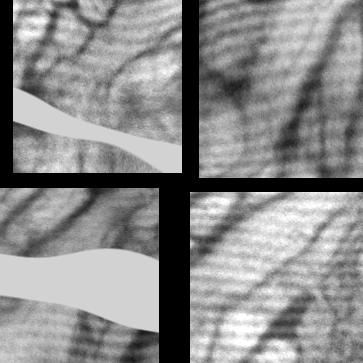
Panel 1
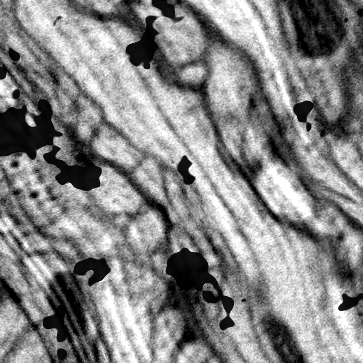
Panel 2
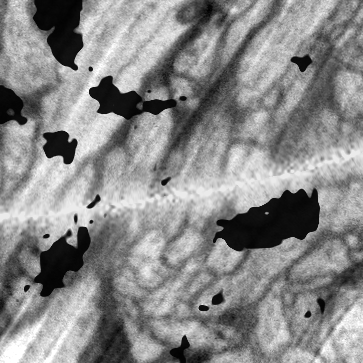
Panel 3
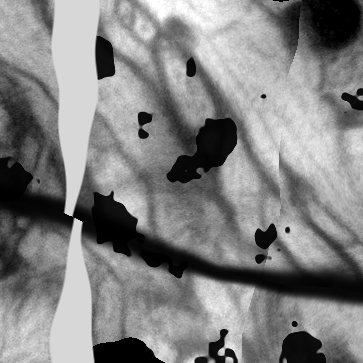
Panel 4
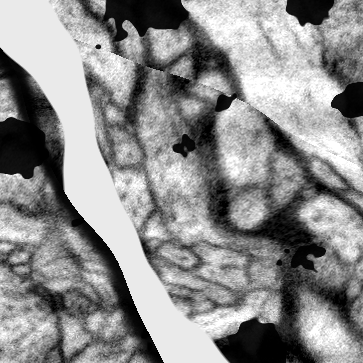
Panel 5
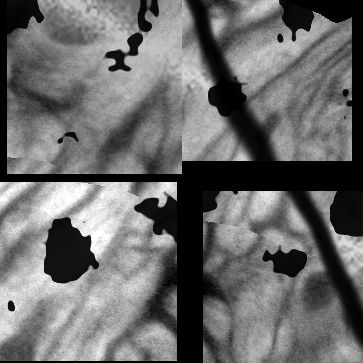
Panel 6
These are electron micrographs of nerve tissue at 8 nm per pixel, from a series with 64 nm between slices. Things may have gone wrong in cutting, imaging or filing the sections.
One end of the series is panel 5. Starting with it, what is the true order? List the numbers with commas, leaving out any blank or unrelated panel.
5, 3, 4, 1, 6, 2

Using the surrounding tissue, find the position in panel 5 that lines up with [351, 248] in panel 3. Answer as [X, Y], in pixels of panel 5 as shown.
[26, 263]

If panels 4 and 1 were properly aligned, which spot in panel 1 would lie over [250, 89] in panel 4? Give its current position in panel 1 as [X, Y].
[327, 0]

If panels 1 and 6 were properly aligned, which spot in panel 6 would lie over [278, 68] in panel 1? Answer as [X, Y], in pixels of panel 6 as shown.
[108, 95]

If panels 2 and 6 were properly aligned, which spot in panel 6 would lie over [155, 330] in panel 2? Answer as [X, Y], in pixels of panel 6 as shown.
[225, 311]

